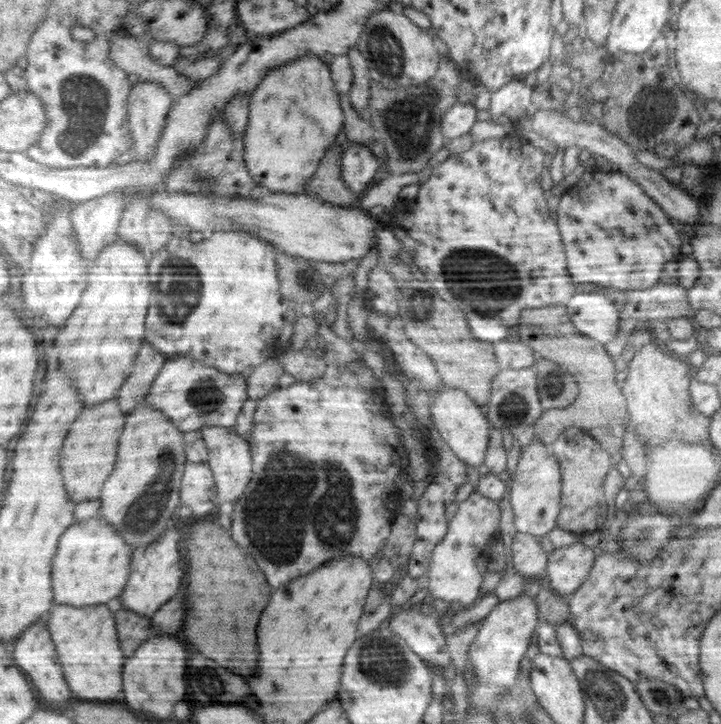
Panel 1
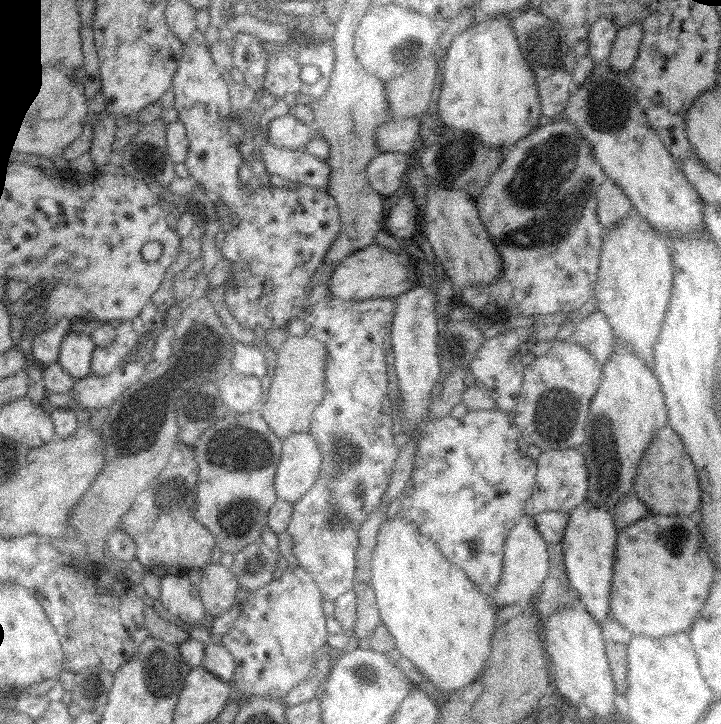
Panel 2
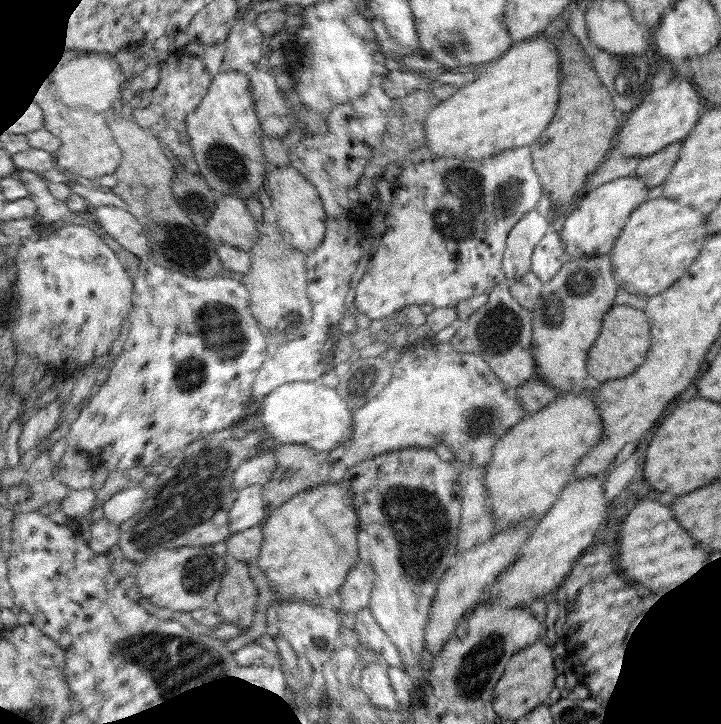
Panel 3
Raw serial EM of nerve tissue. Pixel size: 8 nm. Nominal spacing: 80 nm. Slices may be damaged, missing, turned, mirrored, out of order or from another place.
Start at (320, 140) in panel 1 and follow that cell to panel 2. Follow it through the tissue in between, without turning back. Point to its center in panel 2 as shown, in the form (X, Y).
(487, 89)

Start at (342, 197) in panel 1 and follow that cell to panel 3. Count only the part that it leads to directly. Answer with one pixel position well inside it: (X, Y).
(301, 467)

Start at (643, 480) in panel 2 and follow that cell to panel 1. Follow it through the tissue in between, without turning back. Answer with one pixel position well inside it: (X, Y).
(89, 455)

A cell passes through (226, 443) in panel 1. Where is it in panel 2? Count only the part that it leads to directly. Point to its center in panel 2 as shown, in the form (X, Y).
(526, 557)

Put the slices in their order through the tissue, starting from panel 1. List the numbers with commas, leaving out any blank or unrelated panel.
1, 3, 2

